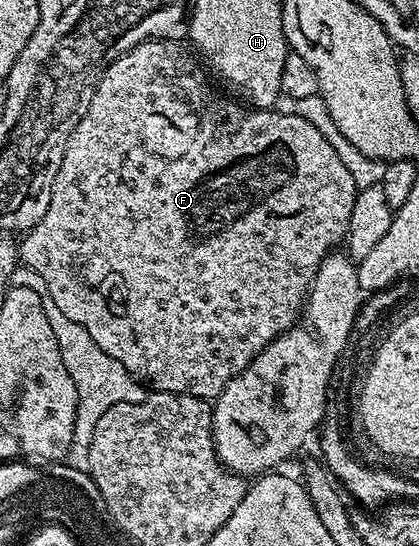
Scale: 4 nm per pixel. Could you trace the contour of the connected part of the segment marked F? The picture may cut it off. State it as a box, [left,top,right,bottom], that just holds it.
[18,38,359,400]

